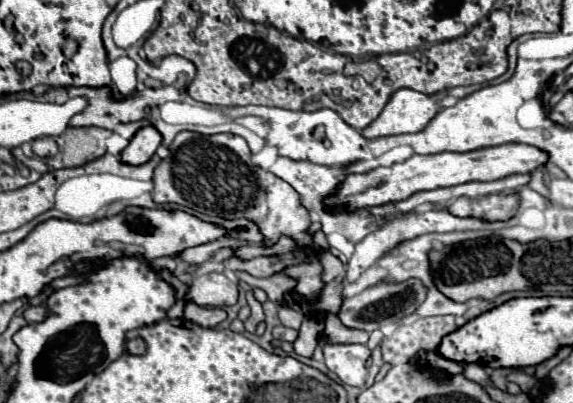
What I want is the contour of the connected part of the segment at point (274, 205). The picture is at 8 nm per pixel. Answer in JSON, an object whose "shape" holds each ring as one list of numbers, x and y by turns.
{"shape":[[181,131,171,147,171,157,161,161,153,175,153,201,155,203,179,203,203,213,219,213,227,219,247,217,255,221,265,239,265,245,277,241,281,235,297,239,301,247,311,245,311,235,307,235,309,213,299,205,299,195,295,189,251,161,249,147,245,139,237,135,199,135,191,131]]}

